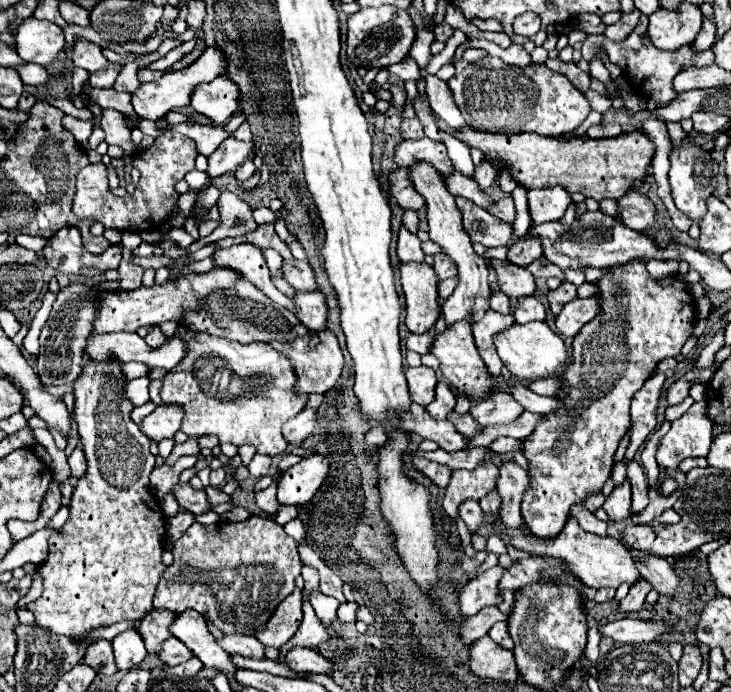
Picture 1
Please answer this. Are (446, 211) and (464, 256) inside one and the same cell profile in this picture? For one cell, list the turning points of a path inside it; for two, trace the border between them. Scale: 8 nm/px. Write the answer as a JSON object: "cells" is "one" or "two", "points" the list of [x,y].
{"cells":"one","points":[[446,234]]}

